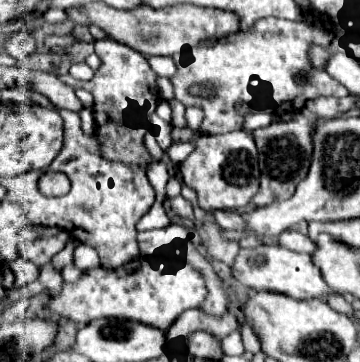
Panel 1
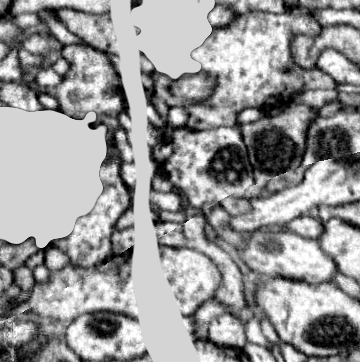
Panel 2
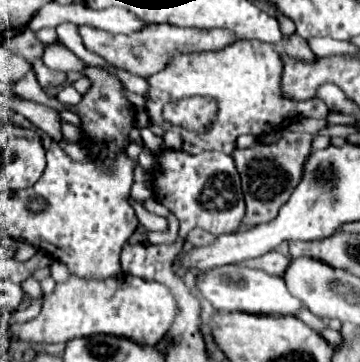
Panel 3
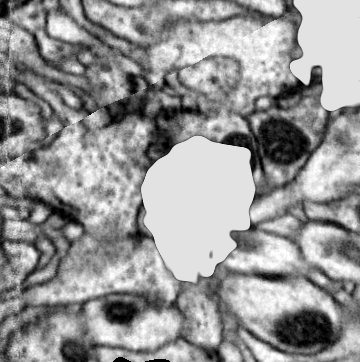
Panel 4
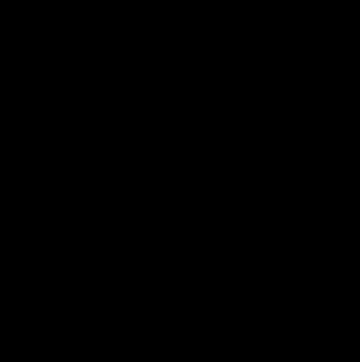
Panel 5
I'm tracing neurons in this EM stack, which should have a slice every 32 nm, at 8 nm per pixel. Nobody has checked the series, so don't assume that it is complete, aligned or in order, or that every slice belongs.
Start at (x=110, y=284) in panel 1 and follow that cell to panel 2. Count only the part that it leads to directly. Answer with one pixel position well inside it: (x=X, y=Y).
(x=177, y=279)

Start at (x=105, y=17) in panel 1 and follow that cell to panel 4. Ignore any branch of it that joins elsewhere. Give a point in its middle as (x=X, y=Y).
(x=142, y=26)

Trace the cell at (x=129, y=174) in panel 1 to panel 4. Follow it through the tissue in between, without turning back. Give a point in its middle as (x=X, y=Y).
(x=93, y=172)

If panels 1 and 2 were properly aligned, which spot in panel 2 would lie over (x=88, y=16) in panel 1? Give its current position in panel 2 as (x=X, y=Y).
(x=55, y=20)

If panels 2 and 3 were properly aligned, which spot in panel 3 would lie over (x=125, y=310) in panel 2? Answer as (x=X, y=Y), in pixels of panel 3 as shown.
(x=123, y=335)

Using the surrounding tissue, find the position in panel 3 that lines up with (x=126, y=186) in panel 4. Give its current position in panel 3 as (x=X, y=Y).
(x=110, y=224)

